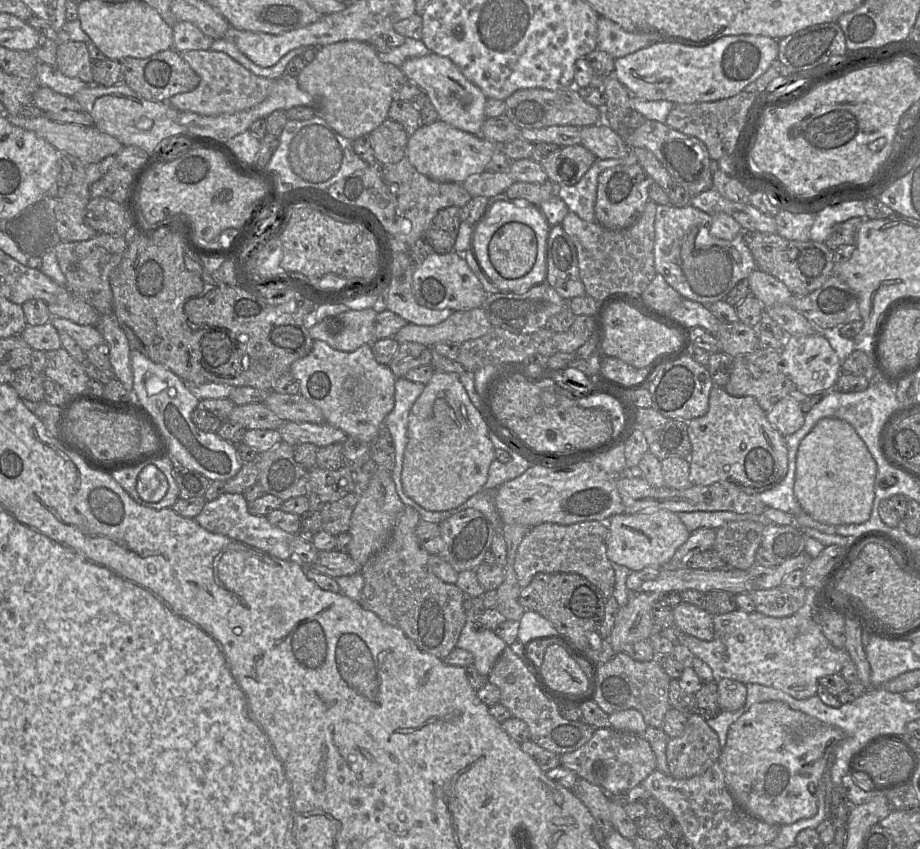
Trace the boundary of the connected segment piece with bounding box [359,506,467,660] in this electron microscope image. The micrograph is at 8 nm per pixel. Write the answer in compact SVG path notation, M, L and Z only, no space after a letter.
M405 506L388 543L361 567L364 587L359 604L401 629L421 651L443 660L456 647L467 613L462 604L463 591L456 584L443 582L430 570L430 555L416 536L420 520L415 509Z

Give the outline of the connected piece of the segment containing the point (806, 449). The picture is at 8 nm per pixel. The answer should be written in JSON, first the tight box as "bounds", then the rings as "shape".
{"bounds":[794,418,877,525],"shape":[[[822,418],[801,440],[796,457],[794,495],[813,520],[828,525],[861,524],[871,515],[877,465],[848,422]]]}

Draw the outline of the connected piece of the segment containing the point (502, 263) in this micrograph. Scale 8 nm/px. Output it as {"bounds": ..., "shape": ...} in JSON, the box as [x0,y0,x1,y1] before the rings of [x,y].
{"bounds":[490,222,537,279],"shape":[[[519,222],[500,227],[490,240],[490,262],[504,278],[517,279],[528,274],[535,265],[537,254],[535,232]]]}

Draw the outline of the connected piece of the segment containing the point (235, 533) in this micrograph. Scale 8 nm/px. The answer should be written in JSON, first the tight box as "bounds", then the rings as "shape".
{"bounds":[194,493,292,559],"shape":[[[224,493],[215,500],[207,501],[194,519],[212,533],[225,535],[279,559],[292,559],[290,549],[292,534],[272,525],[266,516],[250,514],[248,501],[242,493]]]}

